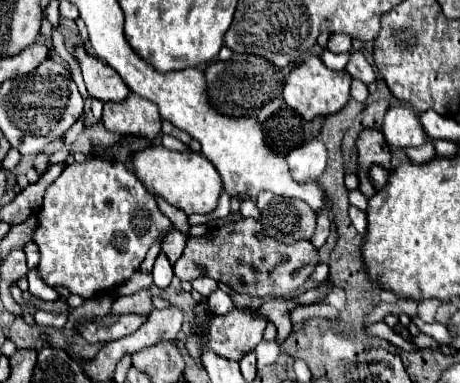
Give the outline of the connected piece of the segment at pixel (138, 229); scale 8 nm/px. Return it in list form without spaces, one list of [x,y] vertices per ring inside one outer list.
[[[86,159],[84,163],[70,163],[62,171],[62,175],[48,185],[42,199],[42,207],[38,209],[36,217],[38,225],[34,229],[32,241],[40,249],[40,279],[50,287],[64,285],[70,289],[70,293],[80,295],[82,299],[108,293],[122,285],[140,267],[154,239],[172,225],[170,219],[158,209],[154,197],[124,163],[104,159]]]

